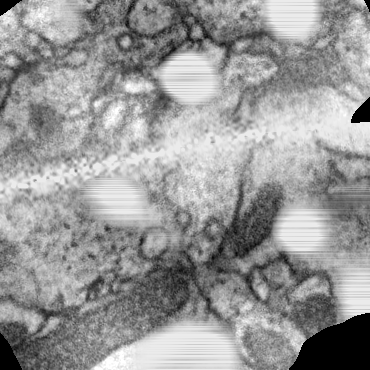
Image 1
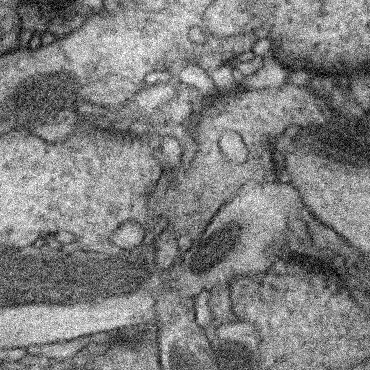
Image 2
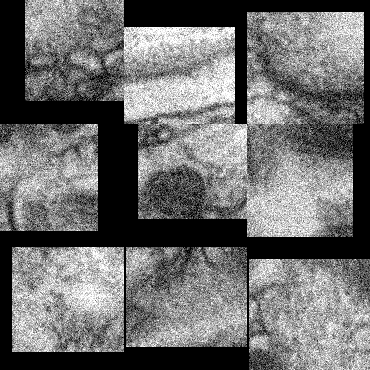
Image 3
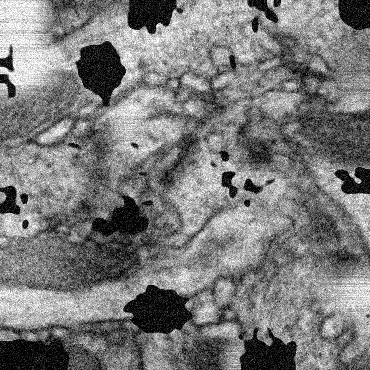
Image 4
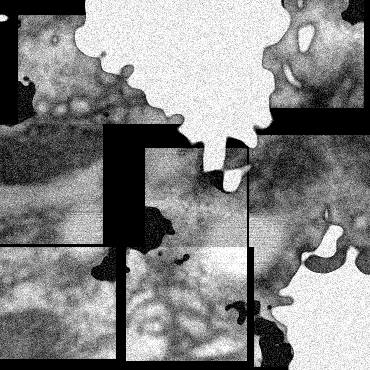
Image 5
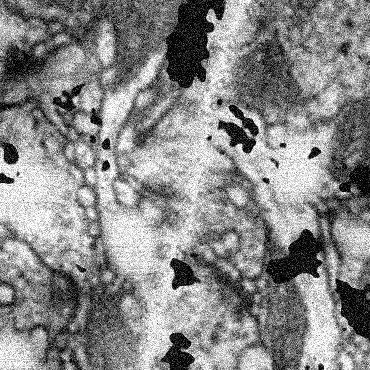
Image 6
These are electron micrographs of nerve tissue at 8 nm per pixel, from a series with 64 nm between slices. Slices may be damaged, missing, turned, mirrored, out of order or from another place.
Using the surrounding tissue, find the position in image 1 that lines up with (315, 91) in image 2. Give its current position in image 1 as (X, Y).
(256, 52)

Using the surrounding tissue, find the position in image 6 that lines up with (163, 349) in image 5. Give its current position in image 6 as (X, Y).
(94, 89)

